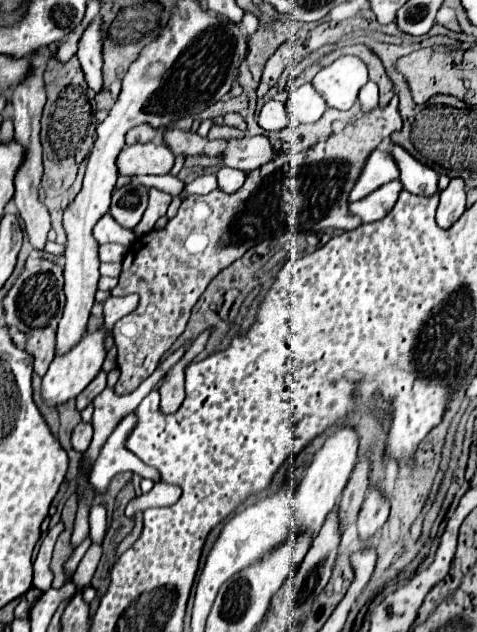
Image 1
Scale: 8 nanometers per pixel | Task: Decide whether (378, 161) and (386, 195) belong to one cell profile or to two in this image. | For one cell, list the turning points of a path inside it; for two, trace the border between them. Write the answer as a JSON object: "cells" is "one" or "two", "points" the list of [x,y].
{"cells":"two","points":[[350,203],[358,202],[371,194],[371,192],[381,188],[381,186],[399,179]]}

